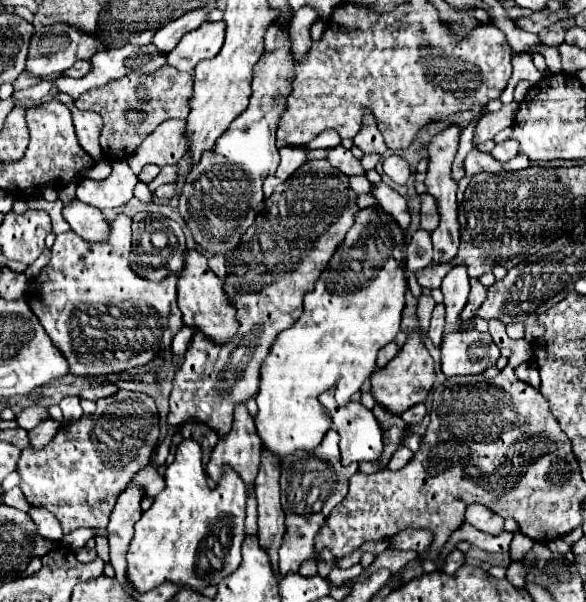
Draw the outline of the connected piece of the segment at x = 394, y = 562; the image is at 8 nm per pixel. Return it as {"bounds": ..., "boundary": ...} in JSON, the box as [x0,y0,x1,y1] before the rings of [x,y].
{"bounds":[349,549,419,583],"boundary":[[[393,549],[393,551],[383,551],[381,555],[377,555],[377,559],[375,559],[375,563],[371,565],[371,567],[367,567],[355,581],[349,581],[349,583],[357,583],[357,581],[361,581],[361,579],[367,579],[367,575],[371,575],[377,567],[389,567],[393,573],[397,573],[399,569],[403,569],[409,561],[415,561],[415,559],[419,559],[419,555],[417,553],[413,553],[413,551],[399,551],[399,549]]]}

